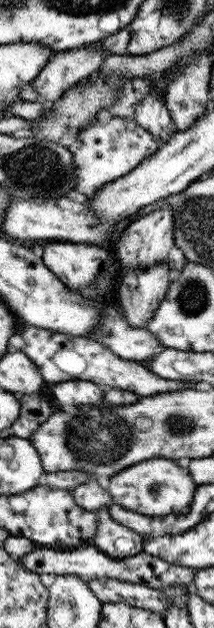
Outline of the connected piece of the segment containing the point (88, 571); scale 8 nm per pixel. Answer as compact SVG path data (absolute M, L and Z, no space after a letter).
M93 543L67 551L37 546L32 552L19 558L18 563L21 567L39 575L41 573L51 573L51 575L73 574L88 580L93 578L115 578L134 584L144 583L155 589L171 586L171 584L187 584L187 587L192 589L196 572L193 568L173 565L159 558L159 556L147 554L147 552L137 553L137 555L127 558L112 559L105 552L97 549L97 546Z

